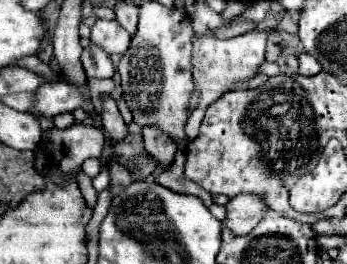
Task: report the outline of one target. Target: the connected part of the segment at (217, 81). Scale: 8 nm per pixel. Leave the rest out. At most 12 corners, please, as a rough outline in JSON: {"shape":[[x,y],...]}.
{"shape":[[268,31],[193,39],[193,77],[201,103],[187,119],[199,135],[209,103],[265,61]]}

